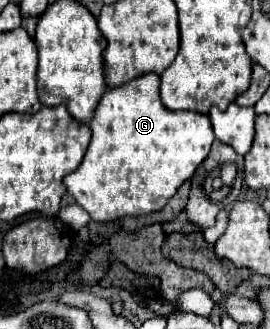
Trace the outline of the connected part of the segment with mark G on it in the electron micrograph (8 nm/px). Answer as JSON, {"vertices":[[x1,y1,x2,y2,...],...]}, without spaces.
{"vertices":[[143,74,127,84,109,88,93,116,93,140,83,162,63,178,67,192,89,212,95,222,109,222,123,216,141,216,161,210,177,188,193,176,211,150,215,136,205,114,167,110,159,98,159,76]]}

